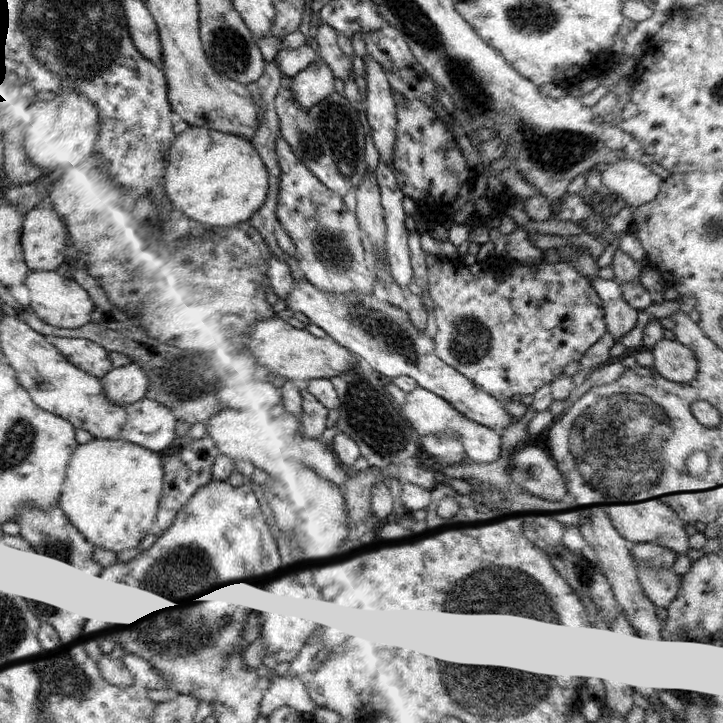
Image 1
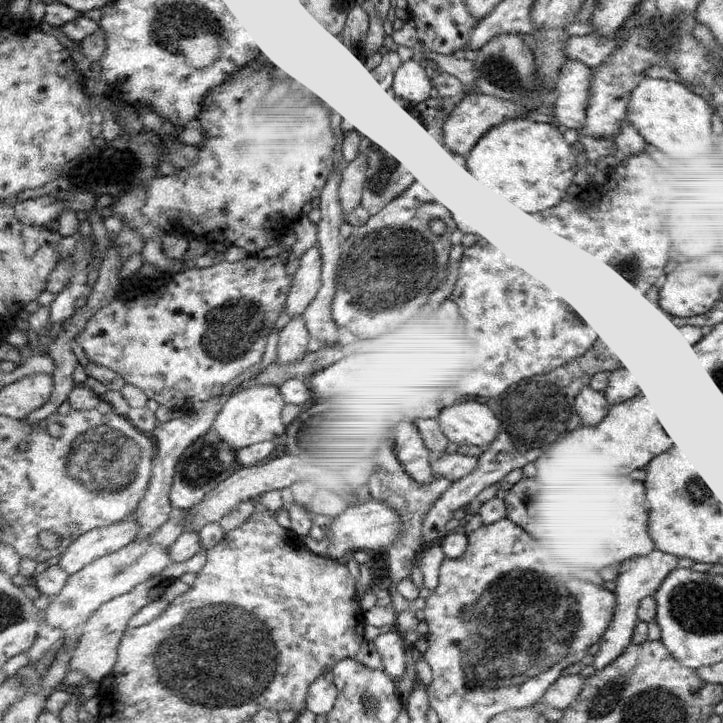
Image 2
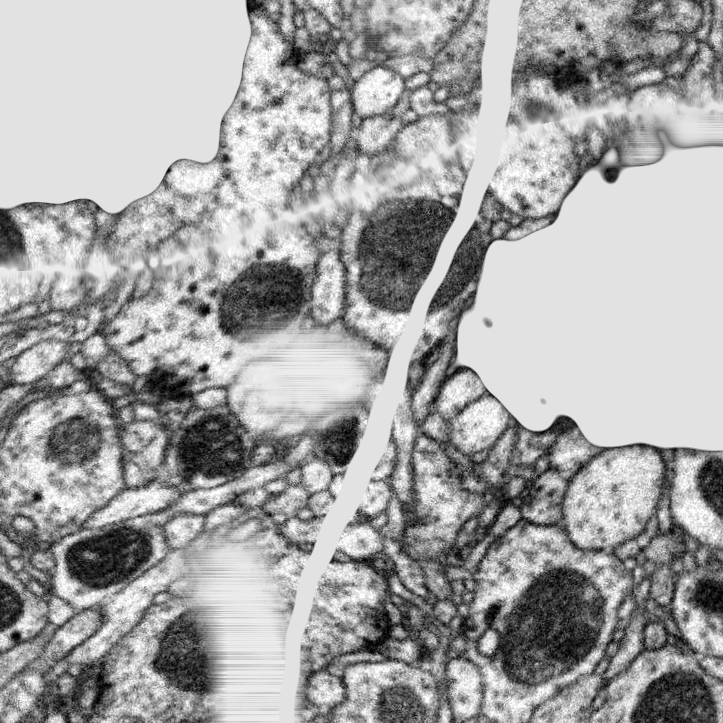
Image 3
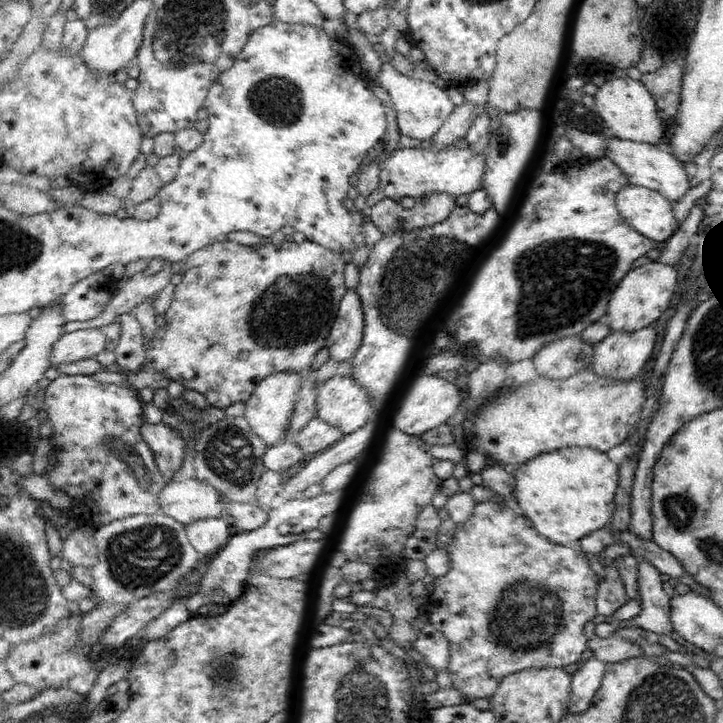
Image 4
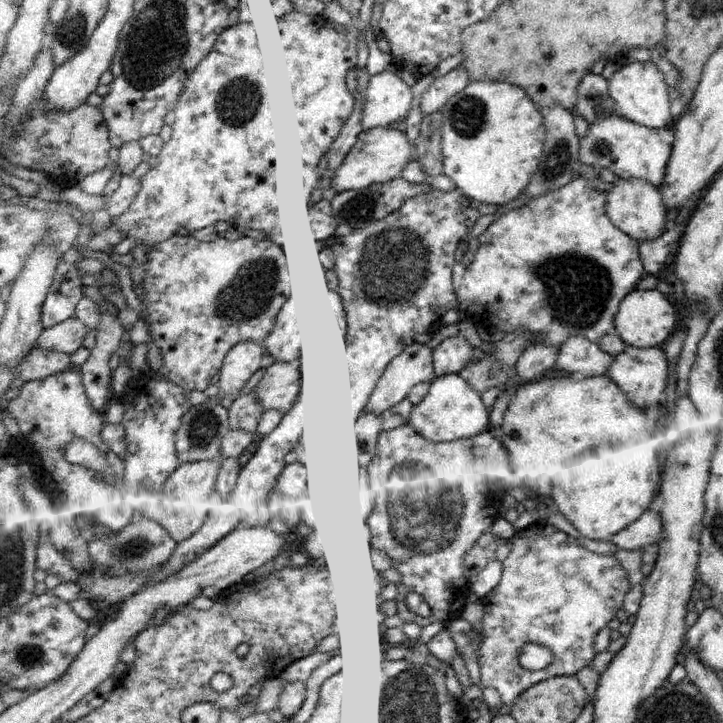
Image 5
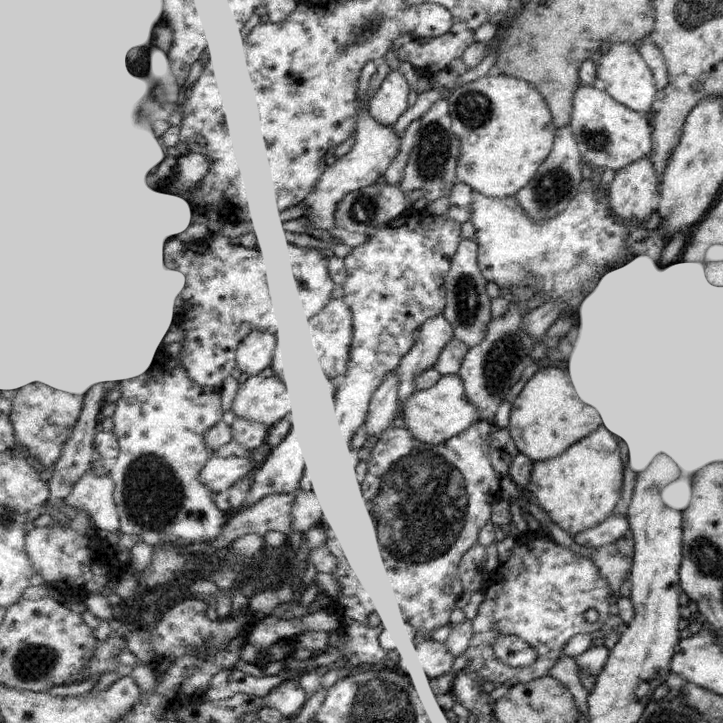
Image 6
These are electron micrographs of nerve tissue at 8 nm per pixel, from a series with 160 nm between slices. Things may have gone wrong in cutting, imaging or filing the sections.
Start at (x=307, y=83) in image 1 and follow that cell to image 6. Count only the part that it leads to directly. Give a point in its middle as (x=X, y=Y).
(x=393, y=99)

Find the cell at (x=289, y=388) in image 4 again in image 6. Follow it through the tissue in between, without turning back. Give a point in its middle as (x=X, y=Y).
(x=257, y=353)

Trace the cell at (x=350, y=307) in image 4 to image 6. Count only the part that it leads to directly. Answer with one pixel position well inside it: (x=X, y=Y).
(x=330, y=336)

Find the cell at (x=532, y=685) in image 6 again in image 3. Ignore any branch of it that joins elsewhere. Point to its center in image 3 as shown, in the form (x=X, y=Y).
(x=564, y=718)

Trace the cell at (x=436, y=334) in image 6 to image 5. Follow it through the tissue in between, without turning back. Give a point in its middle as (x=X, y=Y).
(x=417, y=365)

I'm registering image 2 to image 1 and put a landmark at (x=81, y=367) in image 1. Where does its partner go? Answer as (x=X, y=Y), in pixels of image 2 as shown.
(x=636, y=400)

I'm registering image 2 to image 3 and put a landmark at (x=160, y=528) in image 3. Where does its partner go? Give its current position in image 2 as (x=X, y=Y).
(x=173, y=533)

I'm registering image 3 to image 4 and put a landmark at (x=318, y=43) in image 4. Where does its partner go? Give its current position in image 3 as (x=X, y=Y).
(x=276, y=32)

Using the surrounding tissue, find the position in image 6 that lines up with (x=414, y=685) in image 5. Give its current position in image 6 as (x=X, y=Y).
(x=383, y=690)

